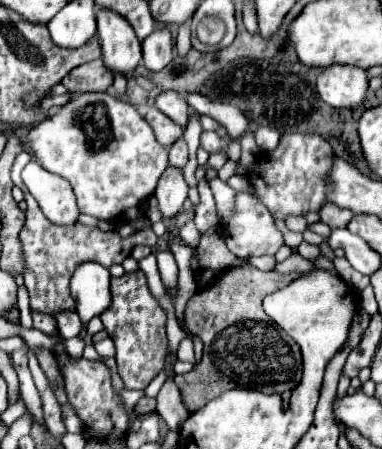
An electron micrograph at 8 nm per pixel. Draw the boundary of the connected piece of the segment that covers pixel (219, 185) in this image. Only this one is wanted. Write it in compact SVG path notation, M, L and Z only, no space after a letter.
M212 178L210 182L212 194L216 198L216 206L218 206L218 218L224 220L224 216L228 216L228 204L232 204L232 196L236 194L234 190L230 190L230 186L226 182L222 182L220 178Z

